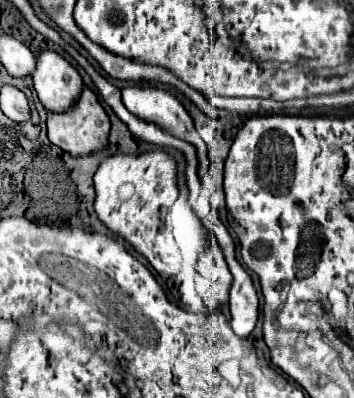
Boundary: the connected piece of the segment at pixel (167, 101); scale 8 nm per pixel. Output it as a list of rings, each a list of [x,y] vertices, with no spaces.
[[[123,88],[123,104],[131,114],[159,124],[165,132],[175,136],[175,130],[195,130],[193,120],[183,104],[169,92],[159,88]]]

